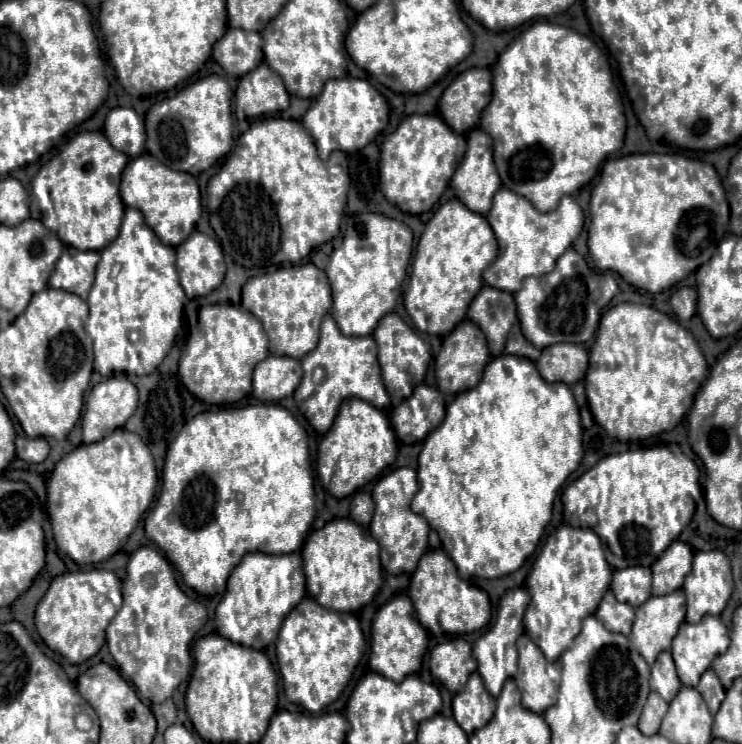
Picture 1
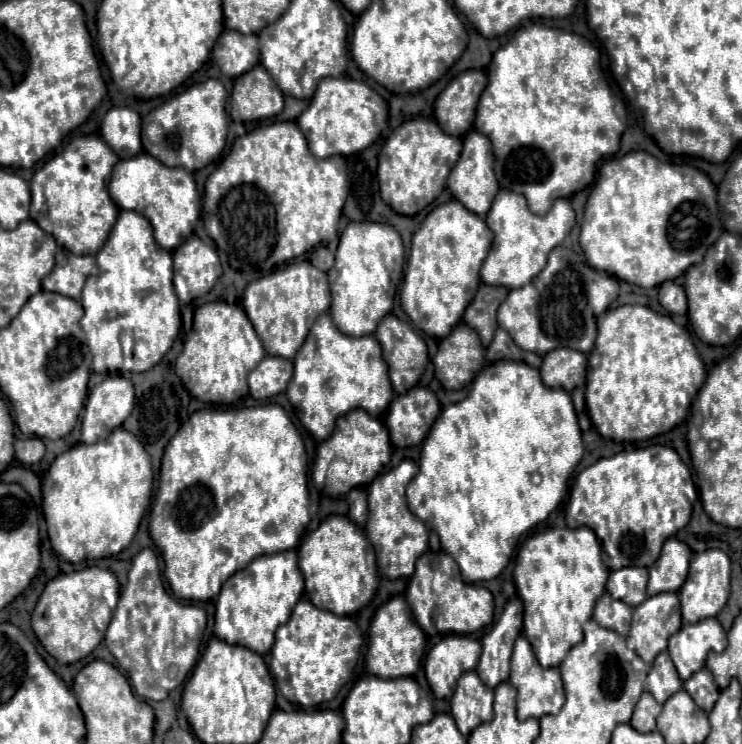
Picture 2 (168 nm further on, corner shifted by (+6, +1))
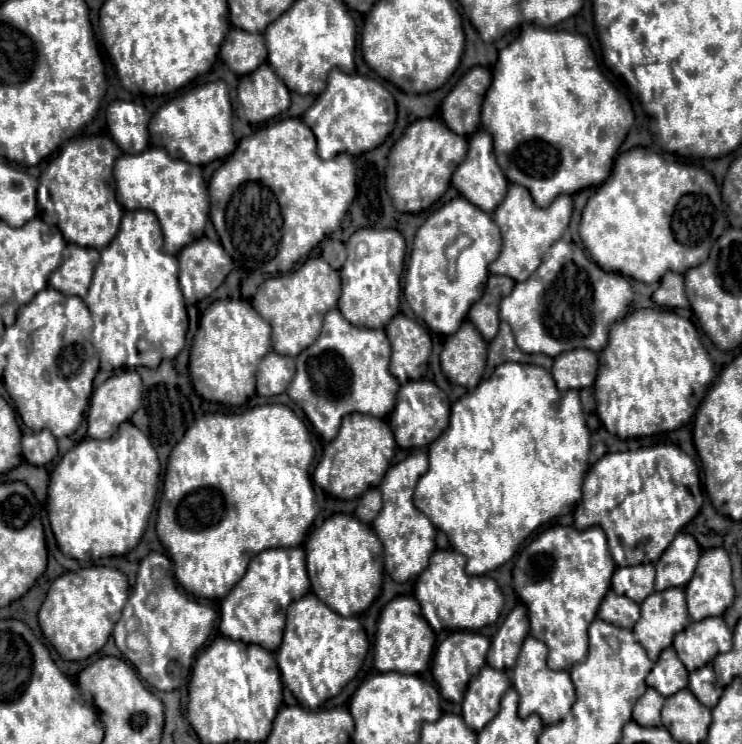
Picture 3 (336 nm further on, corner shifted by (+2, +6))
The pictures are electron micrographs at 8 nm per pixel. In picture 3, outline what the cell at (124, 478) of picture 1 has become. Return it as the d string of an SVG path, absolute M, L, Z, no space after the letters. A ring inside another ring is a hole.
M129 421L111 439L83 439L67 451L51 473L47 495L49 523L61 553L87 561L135 549L155 505L159 469L153 445Z

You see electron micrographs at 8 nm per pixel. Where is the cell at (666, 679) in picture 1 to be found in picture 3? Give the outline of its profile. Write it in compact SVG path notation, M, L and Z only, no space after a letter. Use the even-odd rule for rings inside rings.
M673 647L665 649L655 661L653 669L647 675L647 685L657 689L663 697L669 697L687 687L687 669Z

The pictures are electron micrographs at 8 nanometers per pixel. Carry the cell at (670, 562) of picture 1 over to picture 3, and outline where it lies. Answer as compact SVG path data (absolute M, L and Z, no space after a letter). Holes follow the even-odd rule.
M679 533L669 549L655 563L655 591L663 591L669 587L685 587L697 569L697 561L701 557L701 547L689 533Z

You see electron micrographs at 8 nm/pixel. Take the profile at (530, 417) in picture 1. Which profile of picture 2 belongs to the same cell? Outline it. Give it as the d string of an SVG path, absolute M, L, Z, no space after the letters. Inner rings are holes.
M497 362L497 364L483 368L481 374L477 374L477 378L473 380L469 396L457 404L447 406L441 412L441 416L437 418L437 422L433 424L433 430L429 432L429 436L423 442L421 460L419 460L419 474L407 486L409 510L415 516L419 516L427 524L427 528L431 528L439 534L441 548L455 558L465 582L485 582L485 580L491 580L501 574L501 570L509 564L519 540L525 534L529 534L533 526L543 522L561 504L561 500L569 492L569 480L571 480L571 474L573 474L575 466L579 464L581 456L583 456L583 440L581 440L581 428L577 424L577 414L573 410L571 396L565 390L547 388L541 382L539 370L527 366L525 362Z

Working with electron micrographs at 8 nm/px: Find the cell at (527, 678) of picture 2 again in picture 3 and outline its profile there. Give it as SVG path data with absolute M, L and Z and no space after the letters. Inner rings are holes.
M527 637L523 641L517 665L513 667L513 687L519 691L519 717L529 717L531 713L537 713L543 723L555 723L561 721L573 701L575 701L575 689L569 681L567 671L553 671L547 667L547 645L535 637Z

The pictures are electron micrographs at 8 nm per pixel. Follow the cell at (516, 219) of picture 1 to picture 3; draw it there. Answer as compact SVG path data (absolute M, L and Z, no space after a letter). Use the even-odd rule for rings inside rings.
M509 185L509 193L505 195L505 201L493 211L493 221L501 229L503 247L499 257L489 265L489 271L495 275L507 275L513 281L525 281L539 265L545 261L551 245L561 239L565 229L569 227L573 211L573 201L569 195L561 195L549 205L549 209L541 209L531 199L529 191L521 185Z

